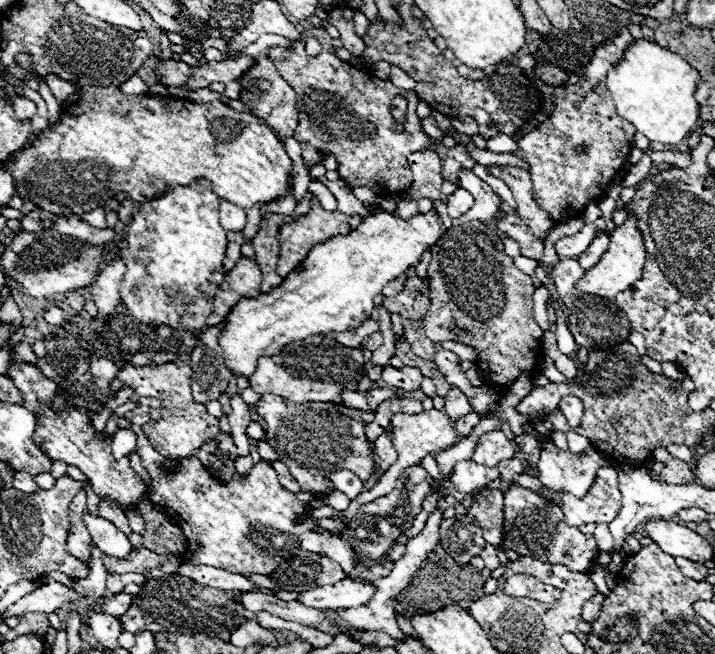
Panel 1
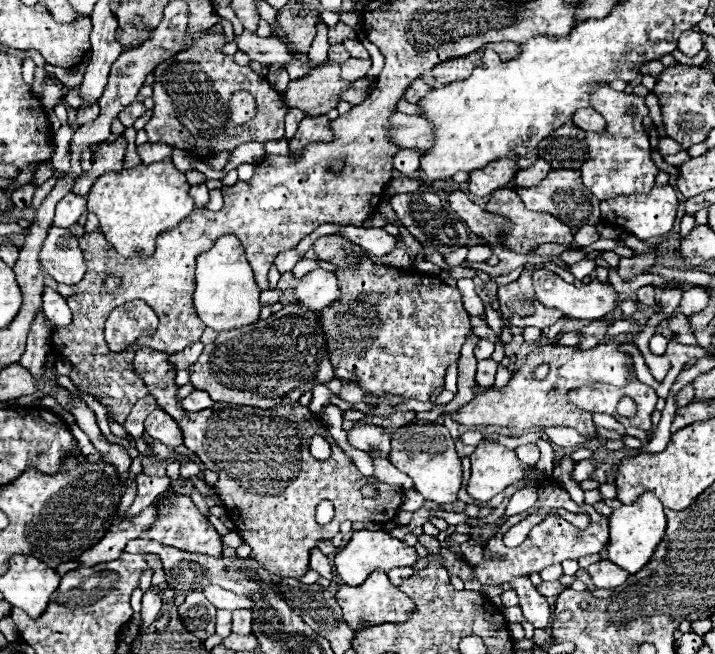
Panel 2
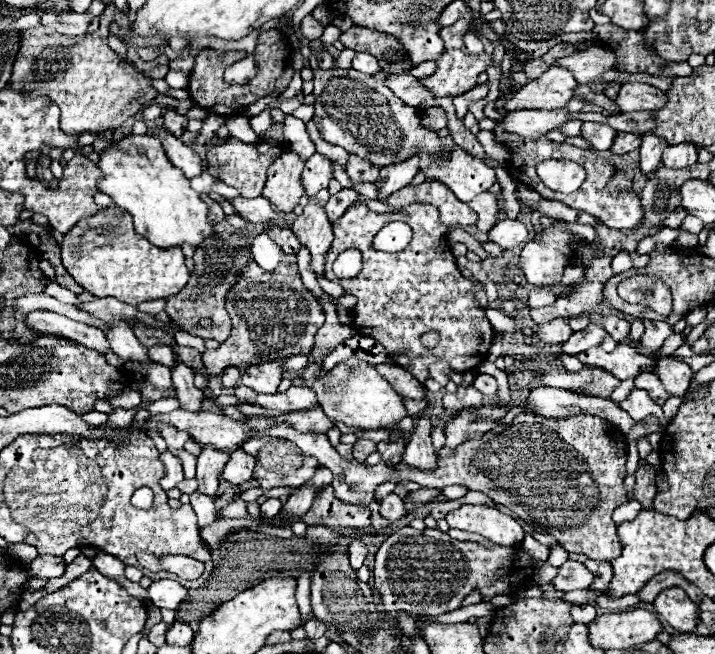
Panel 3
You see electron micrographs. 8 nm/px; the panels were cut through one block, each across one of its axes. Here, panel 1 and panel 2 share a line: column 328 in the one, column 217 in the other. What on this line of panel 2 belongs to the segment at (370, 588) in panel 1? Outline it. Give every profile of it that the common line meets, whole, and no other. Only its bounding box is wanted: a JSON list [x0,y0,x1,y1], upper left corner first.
[204,586,252,612]

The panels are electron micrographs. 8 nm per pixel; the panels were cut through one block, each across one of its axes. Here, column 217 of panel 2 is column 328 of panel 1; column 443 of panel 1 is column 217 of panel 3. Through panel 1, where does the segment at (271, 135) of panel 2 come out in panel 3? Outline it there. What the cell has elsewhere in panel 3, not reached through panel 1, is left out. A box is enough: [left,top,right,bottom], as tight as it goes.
[206,138,282,198]

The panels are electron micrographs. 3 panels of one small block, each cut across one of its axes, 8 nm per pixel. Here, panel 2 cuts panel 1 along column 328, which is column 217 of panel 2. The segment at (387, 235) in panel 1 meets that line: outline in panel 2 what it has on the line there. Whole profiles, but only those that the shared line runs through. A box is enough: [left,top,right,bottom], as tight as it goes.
[194,236,260,332]

